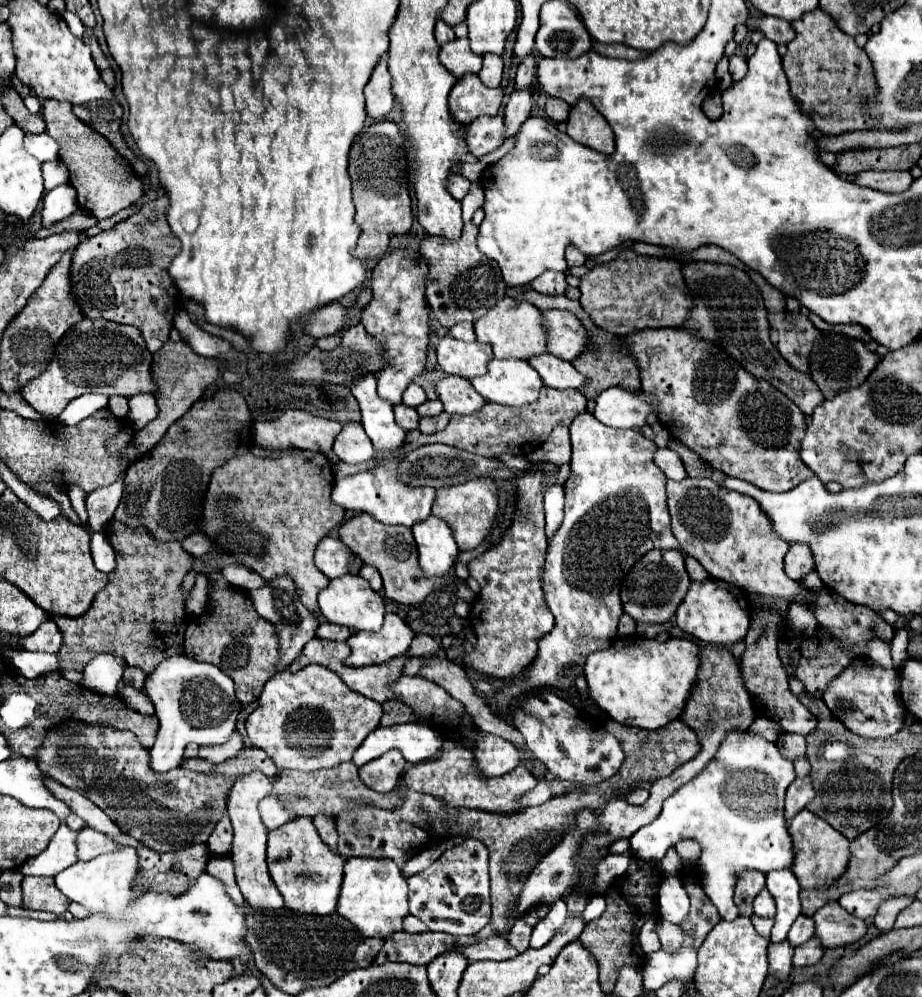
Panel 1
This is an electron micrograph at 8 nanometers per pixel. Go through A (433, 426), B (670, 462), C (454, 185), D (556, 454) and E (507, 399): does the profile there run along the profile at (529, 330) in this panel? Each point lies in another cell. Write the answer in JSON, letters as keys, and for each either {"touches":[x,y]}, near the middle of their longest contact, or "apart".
{"A":"apart","B":"apart","C":"apart","D":"apart","E":{"touches":[510,357]}}

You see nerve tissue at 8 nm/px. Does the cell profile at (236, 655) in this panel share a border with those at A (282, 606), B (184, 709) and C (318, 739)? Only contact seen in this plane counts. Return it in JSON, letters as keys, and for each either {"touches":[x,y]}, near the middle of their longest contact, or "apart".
{"A":{"touches":[271,625]},"B":{"touches":[223,673]},"C":{"touches":[264,683]}}

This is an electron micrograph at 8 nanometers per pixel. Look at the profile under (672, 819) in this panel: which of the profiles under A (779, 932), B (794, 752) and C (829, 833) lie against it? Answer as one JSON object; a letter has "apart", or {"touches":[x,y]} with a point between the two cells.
{"A":{"touches":[777,869]},"B":{"touches":[782,755]},"C":{"touches":[792,845]}}

